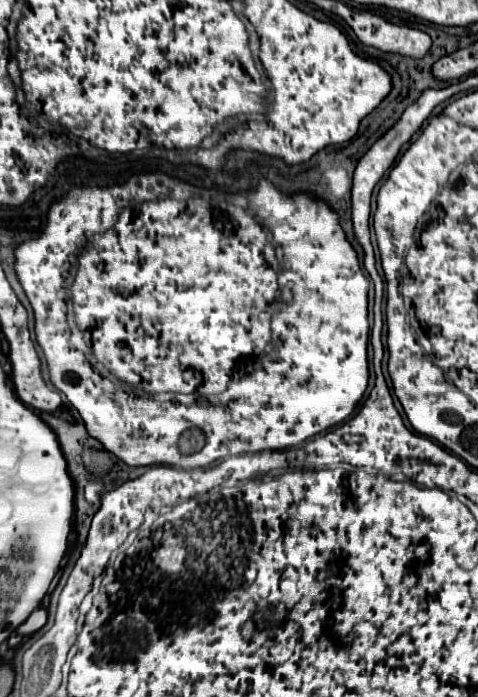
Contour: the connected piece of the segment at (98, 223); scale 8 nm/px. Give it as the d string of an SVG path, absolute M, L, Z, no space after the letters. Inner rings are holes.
M258 178L258 182L256 182L256 184L254 184L254 188L253 188L253 190L252 190L252 191L251 191L251 192L250 192L250 193L244 193L244 194L241 194L241 193L235 193L235 194L230 194L230 193L221 193L221 192L218 192L218 191L217 191L217 192L216 192L216 191L217 191L217 190L214 190L214 189L211 189L211 190L208 190L208 200L204 200L204 198L202 198L202 196L190 196L190 198L188 198L188 200L176 200L176 198L164 198L164 200L158 200L158 202L142 202L142 204L138 204L138 198L136 198L136 192L134 192L134 190L128 190L128 188L124 188L124 184L120 184L120 186L104 186L104 188L100 188L100 186L96 186L96 184L90 184L90 182L84 182L84 184L80 184L80 186L76 186L76 188L70 188L70 190L68 190L68 192L64 192L64 194L62 194L62 196L60 196L60 198L58 198L58 200L56 200L56 202L52 202L52 204L50 204L50 208L48 208L48 214L46 214L46 226L44 226L44 230L42 230L42 234L40 234L40 236L38 236L38 238L32 238L32 240L28 240L28 242L22 242L22 244L20 244L20 246L16 246L16 250L14 250L14 256L16 256L16 262L14 262L14 270L16 270L16 276L18 276L18 280L20 280L20 284L22 284L22 288L24 288L24 292L26 292L26 296L28 296L28 300L30 300L30 304L32 304L32 308L34 308L34 332L36 332L36 342L38 342L38 344L40 344L40 348L42 348L42 352L44 352L44 358L46 358L46 364L48 364L48 374L50 374L50 382L52 382L52 384L54 384L54 386L56 386L56 388L58 388L58 390L60 390L60 392L62 392L62 394L64 394L64 396L66 396L66 398L68 398L68 402L70 402L70 404L72 404L72 406L74 406L74 408L76 408L76 410L78 410L78 412L80 412L80 416L82 416L82 420L84 420L84 424L86 424L86 430L88 430L88 434L90 434L90 436L92 436L92 438L96 438L96 440L98 440L98 442L100 442L100 444L102 444L102 446L104 446L104 448L106 448L106 450L108 450L108 452L112 452L112 454L116 454L116 456L118 456L118 458L120 458L120 460L122 460L122 462L126 462L126 464L128 464L128 466L132 466L132 468L138 468L138 466L152 466L152 464L168 464L168 466L178 466L178 468L206 468L206 466L210 466L210 464L214 464L214 462L218 462L218 460L226 460L226 458L232 458L232 456L240 456L240 454L248 454L248 452L250 452L250 454L254 454L254 452L262 452L262 450L284 450L284 448L288 448L288 446L302 446L302 444L304 444L304 442L306 442L306 440L308 440L308 438L312 438L312 436L316 436L316 434L320 434L320 432L324 432L324 430L328 430L328 428L330 428L330 426L336 426L336 424L340 424L340 422L344 422L344 420L346 420L346 418L348 418L348 416L350 416L350 414L352 414L352 412L354 412L354 408L356 408L356 404L358 404L358 402L360 402L360 398L362 398L362 396L364 396L364 392L366 392L366 386L368 386L368 360L366 360L366 348L368 348L368 332L370 332L370 324L368 324L368 288L370 288L370 282L368 282L368 278L366 278L366 276L364 276L364 272L362 272L362 268L360 268L360 260L358 260L358 252L356 252L356 250L354 250L354 246L352 246L352 244L350 244L350 242L348 242L348 238L346 238L346 232L344 232L344 228L342 228L342 226L340 226L340 214L338 214L338 212L336 212L336 210L334 210L334 208L332 208L332 206L330 206L330 204L328 204L328 202L326 202L326 200L322 200L322 198L318 198L318 196L314 196L314 194L312 194L312 192L296 192L296 194L284 194L284 192L280 192L280 190L278 190L278 188L276 188L276 186L274 186L274 184L272 184L272 182L270 182L270 180L268 180L268 178ZM134 204L138 204L138 206L136 206L136 208L120 208L120 210L118 210L118 220L116 220L116 224L114 224L114 226L112 226L112 222L114 222L114 210L116 210L116 208L118 208L118 206L134 206ZM102 212L110 212L110 226L112 226L112 228L110 228L110 230L104 230L104 232L98 232L98 230L102 230L102 228L104 228L104 226L106 226L106 224L104 224L104 222L102 222L102 220L104 220L104 218L102 218ZM220 214L222 214L222 216L226 216L226 222L220 222ZM268 238L270 238L270 240L271 240L271 241L272 241L272 242L273 242L273 243L274 243L274 242L275 242L275 243L277 243L277 245L278 245L278 249L277 249L277 250L274 250L274 246L272 246L272 242L268 242ZM82 244L84 244L84 248L82 248L82 252L80 252L80 254L78 254L78 266L76 266L76 274L74 274L74 280L72 280L72 284L70 284L70 292L72 292L72 304L74 304L74 316L76 316L76 324L78 324L78 328L80 328L80 330L82 330L82 332L84 332L84 342L86 342L86 344L88 344L88 348L90 348L90 350L92 350L92 354L94 354L94 358L96 358L96 360L98 360L98 362L100 362L100 364L102 364L102 366L104 366L104 368L106 368L106 370L108 370L108 372L110 372L110 374L112 374L112 376L114 376L114 378L116 378L116 380L118 380L118 382L114 382L114 380L110 380L110 378L102 378L102 376L100 376L100 374L98 374L98 372L94 372L94 370L92 370L92 368L90 368L90 364L88 364L88 362L86 362L86 360L84 360L84 356L82 356L82 352L78 352L78 350L74 350L74 348L70 348L70 344L68 344L68 334L70 334L70 332L68 332L68 324L66 324L66 300L68 300L68 298L66 298L66 284L64 284L64 274L66 274L66 266L68 266L68 254L70 254L70 252L72 252L72 250L74 250L74 248L76 248L76 246L82 246ZM238 370L242 370L242 372L246 372L246 374L248 374L248 372L249 372L249 375L250 375L250 374L253 374L253 373L256 373L256 374L259 374L259 378L262 378L262 379L261 379L261 380L262 380L262 381L259 381L259 382L258 382L258 381L257 381L257 384L256 384L256 385L257 385L257 388L256 388L256 393L255 393L255 394L249 394L249 395L250 395L250 396L249 396L249 397L248 397L248 396L247 396L247 397L245 397L245 396L241 396L241 397L238 397L238 398L236 398L236 400L234 400L234 402L230 402L230 404L228 404L228 406L226 406L226 408L210 408L210 402L206 402L206 398L198 398L198 404L194 404L194 406L182 406L182 404L174 404L174 402L160 402L160 400L156 400L156 398L154 398L154 394L190 394L190 392L200 392L200 394L202 394L202 396L214 396L214 394L222 394L222 392L226 392L226 386L228 386L228 382L230 382L230 380L232 380L232 374L234 374L234 372L238 372ZM194 426L200 426L200 434L184 434L184 432L196 432L196 430L192 430L192 428L194 428Z

